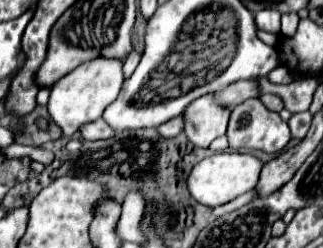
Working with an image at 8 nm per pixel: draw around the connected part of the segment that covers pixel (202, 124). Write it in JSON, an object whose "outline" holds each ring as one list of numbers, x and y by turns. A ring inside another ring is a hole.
{"outline":[[213,94,197,98,197,102,191,102,189,110,183,112,187,138,195,146,207,148,217,136,225,134,229,112,231,108,223,108,213,102]]}

